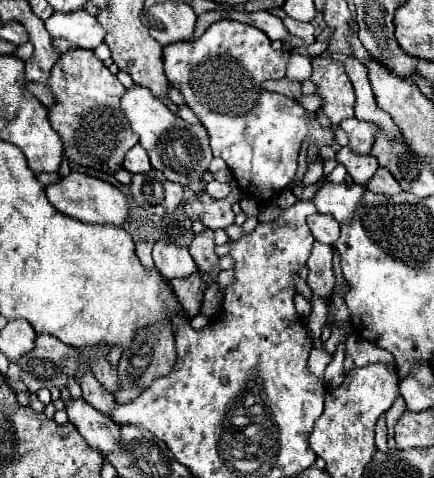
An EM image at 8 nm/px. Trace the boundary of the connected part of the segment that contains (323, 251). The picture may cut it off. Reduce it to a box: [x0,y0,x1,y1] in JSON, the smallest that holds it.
[307,243,335,303]

